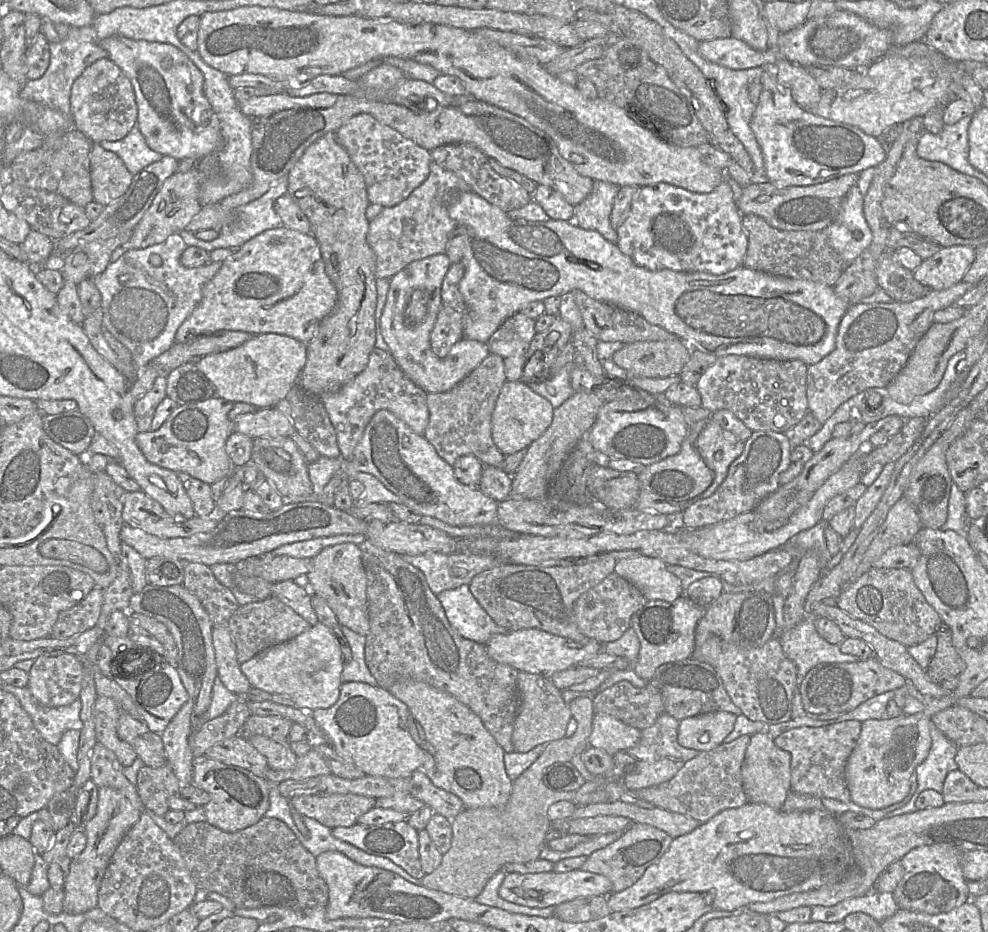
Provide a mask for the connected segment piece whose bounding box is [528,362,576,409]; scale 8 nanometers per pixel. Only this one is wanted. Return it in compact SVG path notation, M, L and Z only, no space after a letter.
M568 363L548 379L540 382L529 382L528 385L534 392L546 398L555 409L575 392L571 386L570 377L574 366L576 366L575 363Z

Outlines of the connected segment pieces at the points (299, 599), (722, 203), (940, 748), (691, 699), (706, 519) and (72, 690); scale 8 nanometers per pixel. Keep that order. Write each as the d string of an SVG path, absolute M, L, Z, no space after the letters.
M294 580L277 582L272 586L272 596L292 608L311 626L319 622L317 614L312 607L312 595L308 587L300 587Z
M725 171L725 179L710 193L696 193L660 182L641 187L634 196L629 214L616 229L617 246L633 262L651 271L670 269L680 272L725 274L744 265L748 249L748 235L742 215L735 204L733 191Z
M932 720L929 728L931 748L927 758L916 768L917 789L904 806L890 812L890 817L913 810L918 792L932 789L942 793L946 776L951 771L958 770L955 762L958 746L947 739Z
M694 658L675 661L660 666L650 682L661 692L664 710L677 720L712 712L729 712L736 716L742 711L729 697L717 671L709 664Z
M753 431L745 442L742 454L730 464L726 478L716 491L711 496L696 501L682 513L683 526L700 528L753 511L763 499L781 485L779 476L790 465L792 448L791 440L786 433Z
M72 654L35 659L29 672L28 688L45 707L68 706L80 697L83 664Z

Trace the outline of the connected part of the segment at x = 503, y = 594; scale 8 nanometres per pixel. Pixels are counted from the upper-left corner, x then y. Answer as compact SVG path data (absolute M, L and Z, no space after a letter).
M605 555L573 566L535 566L501 564L483 571L471 580L469 590L491 619L509 631L537 628L580 643L591 638L579 629L574 603L586 591L614 572L617 559Z

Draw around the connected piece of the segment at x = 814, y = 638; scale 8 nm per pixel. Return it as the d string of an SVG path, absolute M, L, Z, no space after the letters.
M807 615L797 626L785 630L779 636L784 654L797 668L797 687L807 672L818 664L860 660L843 653L840 645L831 644L822 638L815 628L817 617Z

